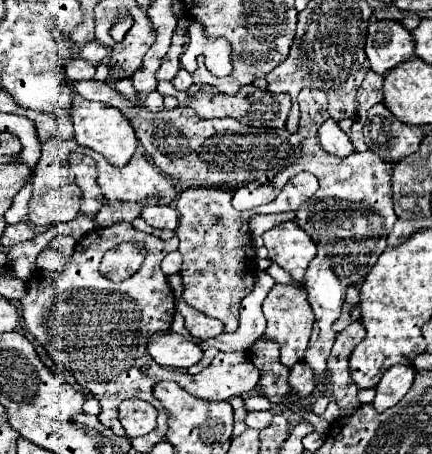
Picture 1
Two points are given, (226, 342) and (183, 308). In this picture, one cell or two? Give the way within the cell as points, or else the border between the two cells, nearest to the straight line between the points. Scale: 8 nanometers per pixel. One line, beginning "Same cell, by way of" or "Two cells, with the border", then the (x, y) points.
Two cells, with the border (176, 313), (182, 316), (188, 333), (201, 340), (211, 339), (224, 333)

